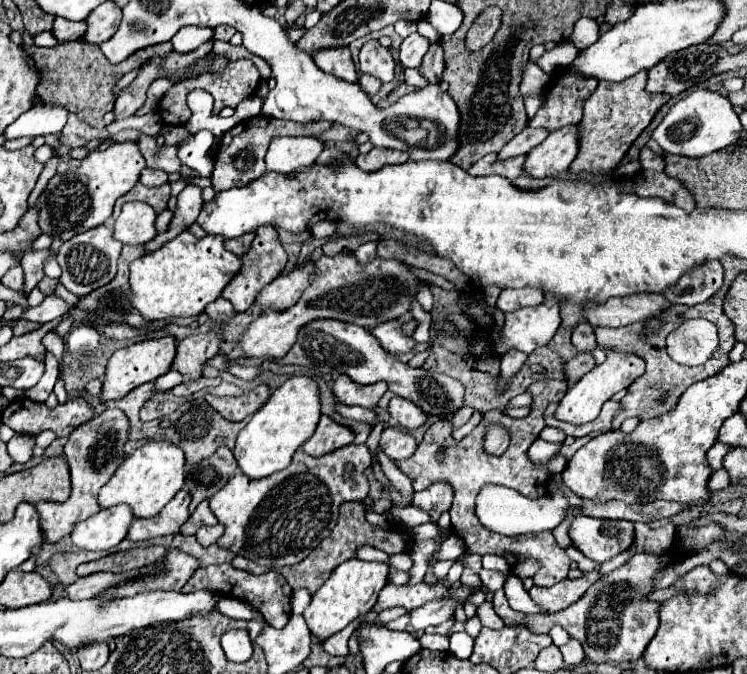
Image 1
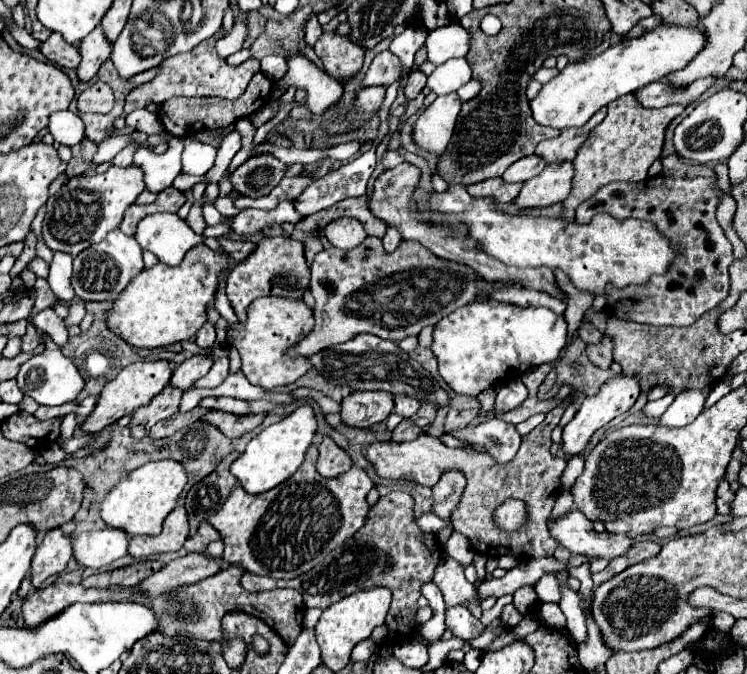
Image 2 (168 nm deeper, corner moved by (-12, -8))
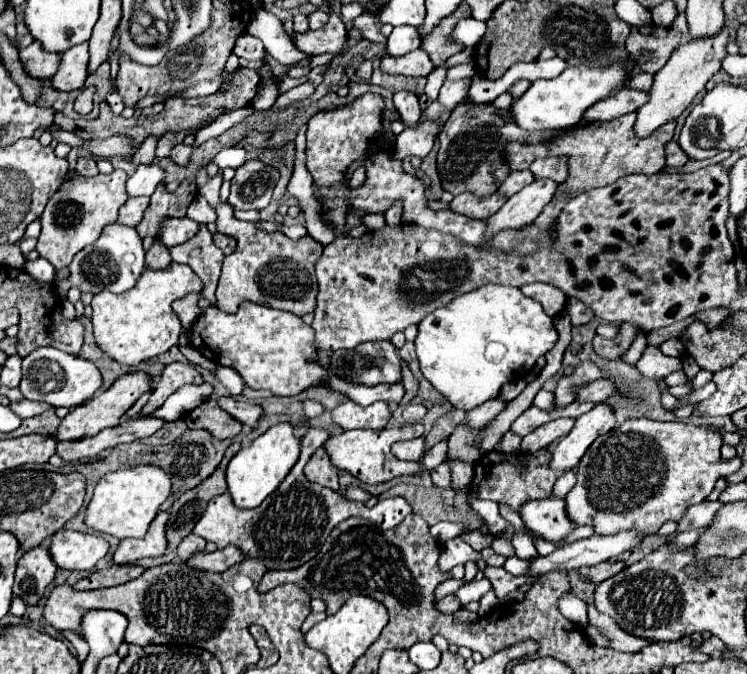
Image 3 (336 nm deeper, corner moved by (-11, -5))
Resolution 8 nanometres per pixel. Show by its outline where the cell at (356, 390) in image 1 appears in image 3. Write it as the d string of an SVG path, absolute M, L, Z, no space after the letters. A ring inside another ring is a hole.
M345 400L331 412L331 416L333 422L343 430L351 430L351 428L383 430L391 418L391 412L385 402L375 402L365 408L351 400Z

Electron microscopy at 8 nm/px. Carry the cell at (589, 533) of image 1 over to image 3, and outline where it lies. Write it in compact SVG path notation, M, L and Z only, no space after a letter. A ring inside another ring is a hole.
M553 496L525 502L519 508L519 516L531 534L553 544L559 544L567 534L575 530L575 526L571 524L571 520L567 520L563 512L563 500Z

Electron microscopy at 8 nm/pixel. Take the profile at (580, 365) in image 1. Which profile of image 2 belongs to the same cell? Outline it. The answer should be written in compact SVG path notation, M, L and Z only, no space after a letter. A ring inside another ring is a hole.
M604 335L602 343L586 347L586 353L588 353L588 359L596 367L610 367L610 363L612 363L612 341Z

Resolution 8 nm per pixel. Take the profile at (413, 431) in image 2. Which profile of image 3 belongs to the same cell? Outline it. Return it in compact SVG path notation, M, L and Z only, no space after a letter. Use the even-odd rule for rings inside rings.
M409 404L409 406L403 410L403 418L405 418L405 422L409 422L409 424L419 422L425 414L427 414L427 408L425 408L423 404Z

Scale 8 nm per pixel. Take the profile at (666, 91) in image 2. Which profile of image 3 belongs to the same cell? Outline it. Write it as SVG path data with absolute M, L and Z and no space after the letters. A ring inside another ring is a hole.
M623 88L611 96L595 102L591 108L587 108L587 112L583 112L581 120L587 120L587 122L615 120L627 112L635 112L645 102L647 102L647 92Z

